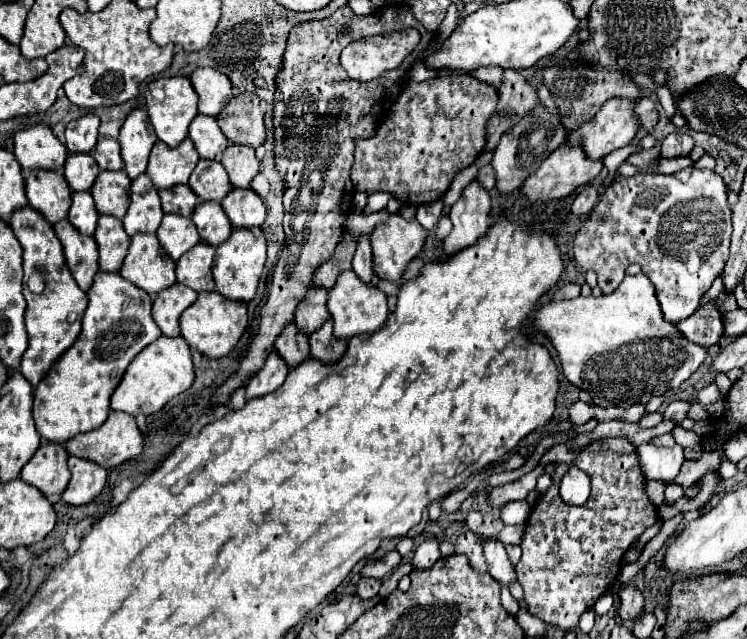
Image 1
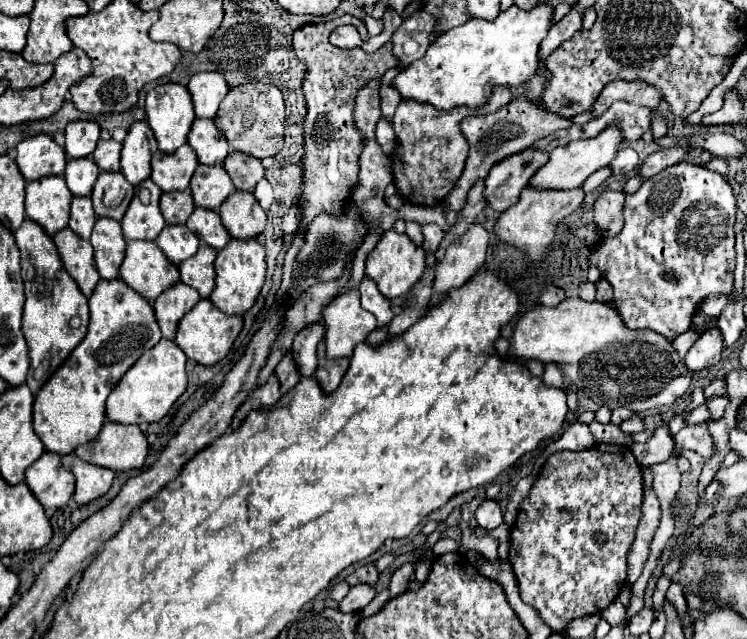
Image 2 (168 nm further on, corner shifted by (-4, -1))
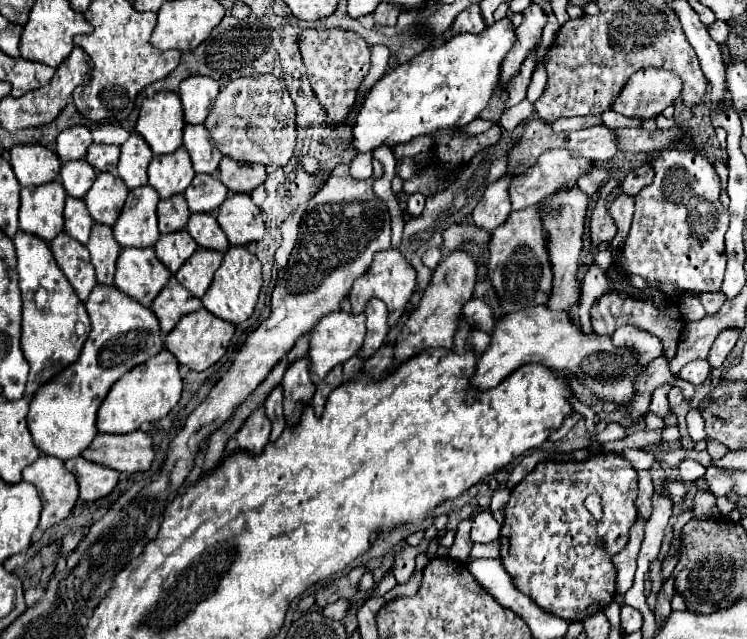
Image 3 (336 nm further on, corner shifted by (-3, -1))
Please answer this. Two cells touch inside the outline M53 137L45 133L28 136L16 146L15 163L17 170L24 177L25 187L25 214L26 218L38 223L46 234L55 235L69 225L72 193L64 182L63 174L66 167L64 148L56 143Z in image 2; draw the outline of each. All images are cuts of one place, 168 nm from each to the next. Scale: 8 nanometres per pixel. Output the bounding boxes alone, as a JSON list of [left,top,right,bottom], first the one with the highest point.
[[15,133,66,184],[25,176,72,236]]

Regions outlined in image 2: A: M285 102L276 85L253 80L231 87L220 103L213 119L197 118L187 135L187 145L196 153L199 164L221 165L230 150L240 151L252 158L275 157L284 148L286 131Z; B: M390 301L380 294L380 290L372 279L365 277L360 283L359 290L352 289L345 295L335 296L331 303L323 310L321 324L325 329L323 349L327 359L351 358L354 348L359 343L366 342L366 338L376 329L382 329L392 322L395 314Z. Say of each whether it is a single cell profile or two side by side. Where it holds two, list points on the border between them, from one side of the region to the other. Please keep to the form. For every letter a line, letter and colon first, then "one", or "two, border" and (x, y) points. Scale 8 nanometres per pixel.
A: two, border (213, 119), (213, 124), (230, 149)
B: two, border (359, 290), (360, 305), (375, 318), (377, 326)

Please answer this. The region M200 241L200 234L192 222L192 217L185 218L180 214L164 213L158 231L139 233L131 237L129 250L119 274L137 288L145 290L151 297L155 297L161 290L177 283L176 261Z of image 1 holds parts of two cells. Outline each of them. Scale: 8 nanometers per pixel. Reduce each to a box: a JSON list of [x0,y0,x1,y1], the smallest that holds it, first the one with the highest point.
[[155,213,201,261],[119,233,177,297]]

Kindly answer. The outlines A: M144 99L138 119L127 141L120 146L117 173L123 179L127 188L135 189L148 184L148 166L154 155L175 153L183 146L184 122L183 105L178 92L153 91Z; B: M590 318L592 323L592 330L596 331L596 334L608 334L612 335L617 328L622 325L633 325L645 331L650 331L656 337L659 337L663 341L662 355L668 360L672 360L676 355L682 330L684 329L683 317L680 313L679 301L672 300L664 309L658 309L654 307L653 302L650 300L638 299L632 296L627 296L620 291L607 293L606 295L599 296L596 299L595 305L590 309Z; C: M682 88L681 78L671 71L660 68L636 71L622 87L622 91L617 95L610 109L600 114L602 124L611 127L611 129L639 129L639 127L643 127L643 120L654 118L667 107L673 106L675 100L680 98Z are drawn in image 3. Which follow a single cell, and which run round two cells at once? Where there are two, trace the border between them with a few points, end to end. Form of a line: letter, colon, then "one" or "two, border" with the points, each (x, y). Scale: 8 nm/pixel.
A: two, border (135, 131), (142, 136), (154, 154)
B: one
C: two, border (610, 110), (615, 110), (624, 116), (639, 117), (642, 120)

